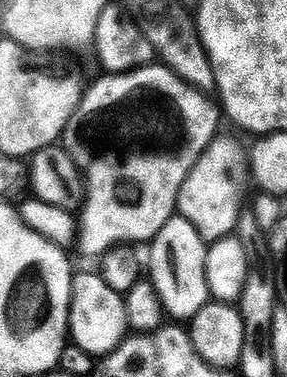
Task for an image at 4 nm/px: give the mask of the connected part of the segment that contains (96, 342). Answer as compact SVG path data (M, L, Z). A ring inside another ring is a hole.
M96 270L74 274L69 310L69 338L72 346L94 357L109 355L130 334L125 295L111 289Z

